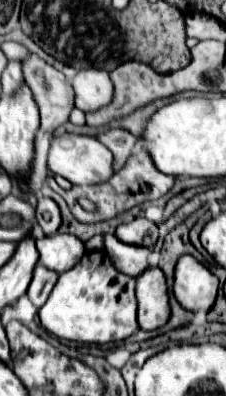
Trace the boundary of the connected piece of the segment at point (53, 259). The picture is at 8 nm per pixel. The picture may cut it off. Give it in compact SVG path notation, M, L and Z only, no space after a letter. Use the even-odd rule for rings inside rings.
M55 234L39 238L37 250L41 254L39 262L61 274L79 264L85 254L85 244L73 234Z

